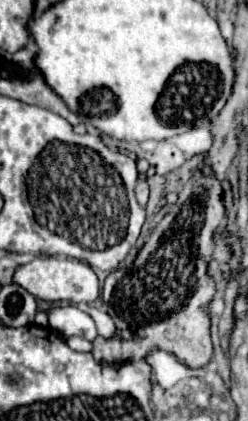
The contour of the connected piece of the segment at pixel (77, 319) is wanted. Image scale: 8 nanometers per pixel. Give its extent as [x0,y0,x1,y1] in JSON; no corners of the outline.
[48,306,98,340]

